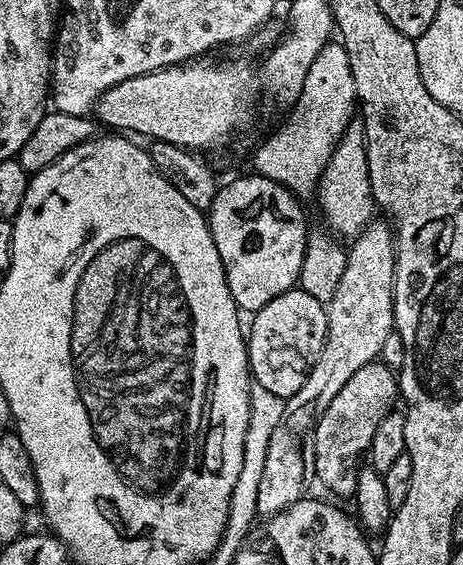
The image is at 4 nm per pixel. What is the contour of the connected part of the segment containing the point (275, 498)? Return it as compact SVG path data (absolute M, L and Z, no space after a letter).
M372 220L368 222L363 229L348 243L347 246L347 264L343 268L343 276L339 280L339 288L335 288L335 296L331 296L331 300L327 304L325 315L327 316L327 336L325 337L325 347L319 356L319 360L315 360L315 364L311 368L311 372L307 376L307 380L303 384L303 388L299 388L299 392L292 394L290 398L285 399L285 407L283 408L283 417L277 421L275 429L271 432L271 441L267 444L267 461L263 464L263 476L259 479L259 496L257 497L257 514L268 516L277 514L281 510L286 510L291 504L295 504L300 498L306 497L307 490L305 485L308 484L309 478L314 477L313 469L315 468L315 428L319 424L319 420L323 416L323 412L327 412L327 408L331 404L331 400L335 400L335 395L343 389L343 384L347 384L347 380L351 380L351 376L355 376L355 372L359 372L359 368L363 368L367 364L378 361L381 357L381 349L383 348L383 340L387 334L394 331L393 329L393 285L395 284L395 248L397 247L395 235L392 225L388 221L379 222Z

